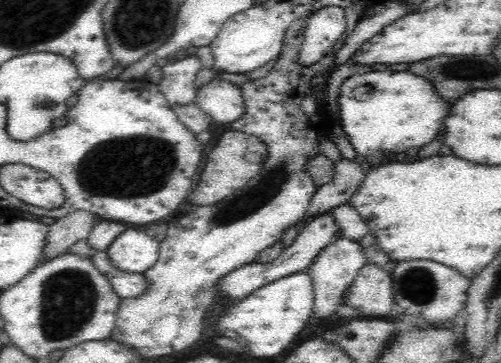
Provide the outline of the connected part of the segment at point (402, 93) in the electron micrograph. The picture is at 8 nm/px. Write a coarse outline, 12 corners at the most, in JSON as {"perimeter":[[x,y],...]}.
{"perimeter":[[370,71],[340,88],[359,155],[437,139],[449,111],[407,71]]}

